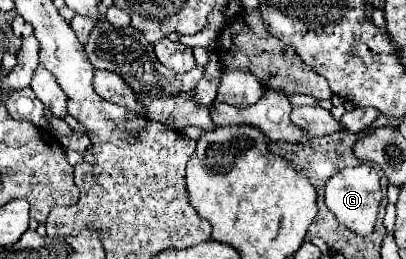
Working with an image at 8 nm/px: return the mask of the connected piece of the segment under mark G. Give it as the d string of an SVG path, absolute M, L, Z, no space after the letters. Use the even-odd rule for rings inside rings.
M362 164L360 168L344 168L326 182L326 190L324 190L326 208L340 220L340 224L344 224L348 230L352 230L358 236L368 236L374 230L380 200L382 200L380 176L368 164Z

